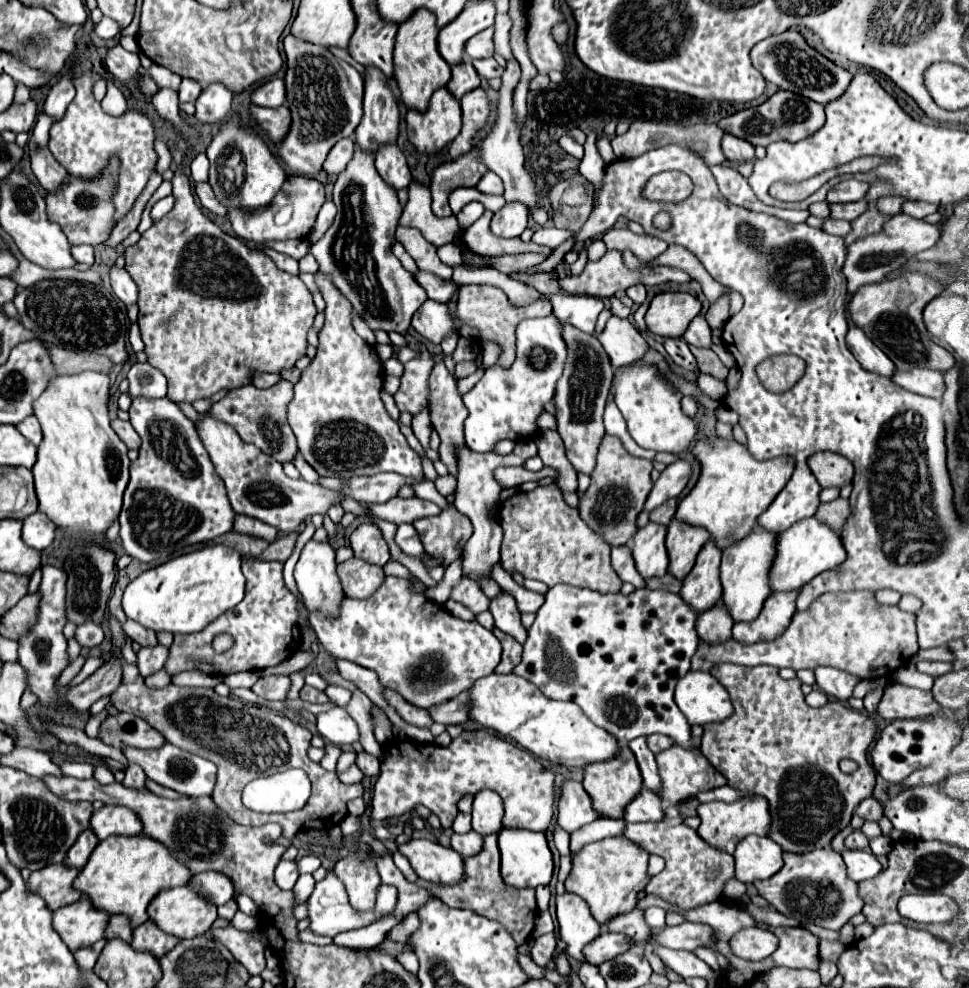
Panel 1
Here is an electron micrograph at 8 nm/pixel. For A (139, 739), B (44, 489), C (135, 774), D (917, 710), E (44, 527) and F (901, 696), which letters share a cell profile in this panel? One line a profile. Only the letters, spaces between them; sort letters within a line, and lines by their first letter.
A
B
C
D F
E

